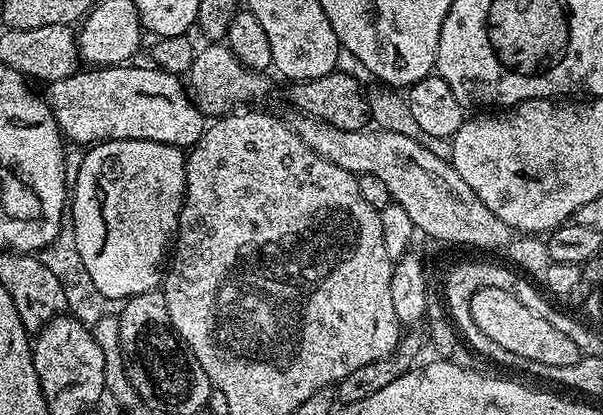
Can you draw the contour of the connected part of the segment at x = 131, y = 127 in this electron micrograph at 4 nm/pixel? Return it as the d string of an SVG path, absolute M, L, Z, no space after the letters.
M121 64L119 66L102 66L99 68L82 68L76 73L60 79L57 82L51 83L47 87L46 101L52 108L52 115L54 120L60 126L60 133L64 135L65 139L72 144L95 144L97 142L113 142L114 140L154 140L162 144L170 144L171 146L178 146L181 148L190 148L204 135L204 128L206 125L205 115L197 108L194 103L191 93L186 89L185 83L175 74L168 74L166 71L153 68L151 65L147 66L132 66L136 64Z

